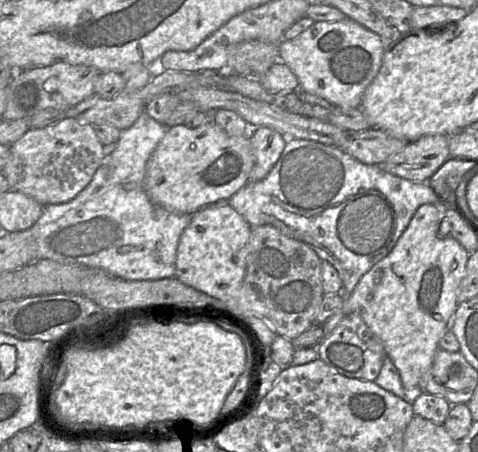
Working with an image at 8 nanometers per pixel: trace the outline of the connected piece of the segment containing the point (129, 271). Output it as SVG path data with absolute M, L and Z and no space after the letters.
M143 110L131 127L120 131L115 149L109 155L104 155L102 164L83 190L68 202L43 206L41 216L30 227L39 259L101 268L125 280L157 280L175 275L179 239L189 225L192 214L172 212L157 205L144 188L147 162L166 134L166 129L165 125Z

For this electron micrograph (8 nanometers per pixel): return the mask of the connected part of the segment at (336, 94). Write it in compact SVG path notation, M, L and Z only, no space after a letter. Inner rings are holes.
M351 19L318 21L296 38L281 41L279 61L296 75L299 89L333 106L359 108L364 91L380 70L384 48L379 35Z

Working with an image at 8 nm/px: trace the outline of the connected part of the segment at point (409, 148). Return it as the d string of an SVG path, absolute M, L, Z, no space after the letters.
M426 135L421 137L419 140L415 142L408 143L404 149L401 151L393 154L389 158L387 158L381 164L370 164L370 165L377 165L383 171L388 172L392 175L397 177L414 181L414 182L427 182L429 178L448 160L450 159L450 152L449 152L449 138L450 136L443 136L443 135Z

